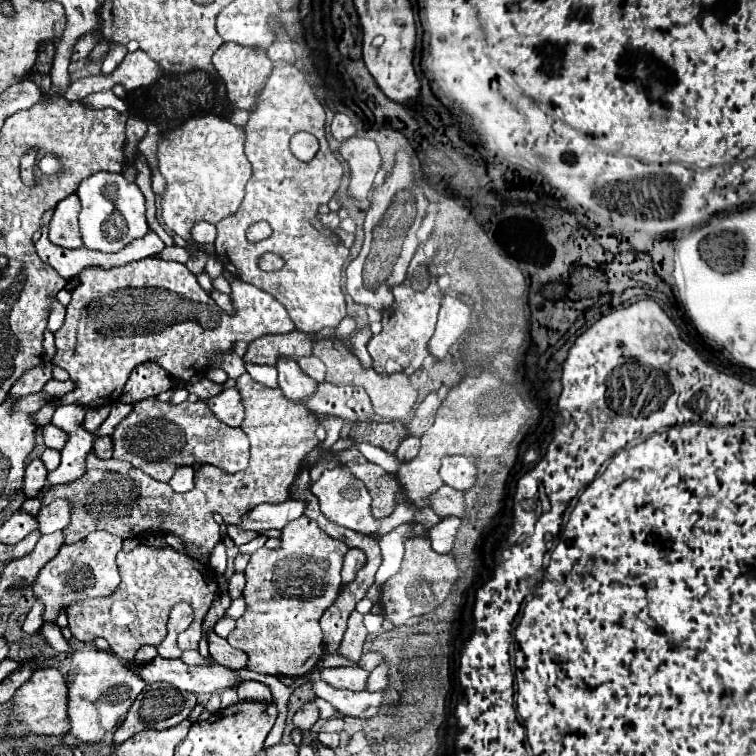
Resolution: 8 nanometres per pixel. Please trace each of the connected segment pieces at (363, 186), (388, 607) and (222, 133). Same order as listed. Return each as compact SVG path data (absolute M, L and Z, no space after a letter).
M353 136L341 144L339 152L351 168L351 184L349 184L351 196L355 200L367 200L371 194L373 178L381 168L381 156L377 144L369 138Z
M415 536L405 542L405 556L401 562L401 568L395 576L391 576L383 586L381 586L381 606L383 614L395 624L407 624L409 618L421 616L425 612L435 610L441 606L447 596L451 594L451 588L455 580L459 578L459 570L455 564L453 554L437 554L431 548L431 542L427 536Z
M217 116L191 118L161 140L159 172L167 180L161 216L167 228L193 244L191 228L199 220L221 220L239 208L245 196L243 188L251 176L251 164L243 152L243 144L243 128Z

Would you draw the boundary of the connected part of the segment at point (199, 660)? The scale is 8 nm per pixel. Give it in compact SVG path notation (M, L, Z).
M197 650L183 652L181 660L183 660L185 664L203 664L203 666L209 666L209 664L213 664L213 660L211 660L211 658L203 658L203 656L201 656Z

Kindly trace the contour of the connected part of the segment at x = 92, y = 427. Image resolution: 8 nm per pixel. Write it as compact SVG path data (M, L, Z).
M109 406L89 408L89 410L87 410L87 416L85 416L85 428L87 428L89 432L95 432L95 430L105 422L107 416L109 416Z

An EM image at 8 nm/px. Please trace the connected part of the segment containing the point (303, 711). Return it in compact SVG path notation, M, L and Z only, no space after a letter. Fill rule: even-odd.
M305 704L303 708L299 708L299 710L295 712L295 716L293 716L293 728L301 730L301 734L303 734L305 738L311 738L309 730L311 730L311 726L317 722L317 718L319 718L319 710L317 710L313 704Z

